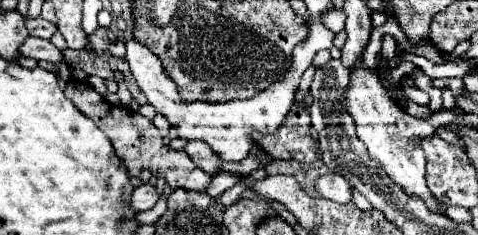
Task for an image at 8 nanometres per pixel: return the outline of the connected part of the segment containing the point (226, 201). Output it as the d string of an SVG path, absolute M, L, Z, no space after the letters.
M237 183L237 185L233 185L231 189L227 189L221 197L219 197L219 203L223 205L223 207L229 207L231 203L235 203L239 197L241 197L241 193L245 191L247 187L243 187L243 183Z

